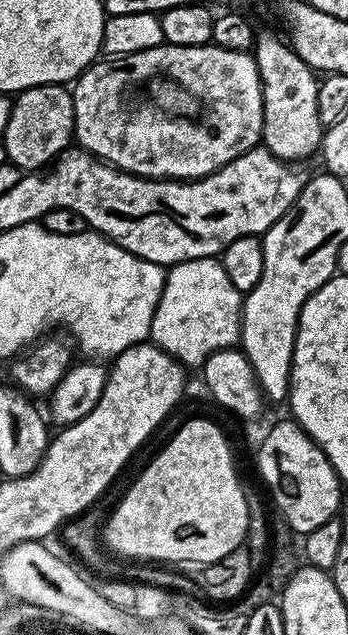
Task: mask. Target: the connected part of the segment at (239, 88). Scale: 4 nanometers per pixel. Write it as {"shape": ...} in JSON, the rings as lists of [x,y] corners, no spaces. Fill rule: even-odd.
{"shape":[[[160,44],[149,50],[137,51],[121,57],[98,60],[84,70],[71,86],[73,95],[73,137],[80,149],[88,150],[94,158],[99,158],[109,165],[117,167],[125,174],[137,174],[140,178],[159,178],[162,180],[192,180],[205,178],[223,168],[231,160],[243,156],[243,152],[254,150],[261,142],[263,132],[263,88],[257,62],[252,53],[244,50],[228,50],[222,46],[181,47]]]}

